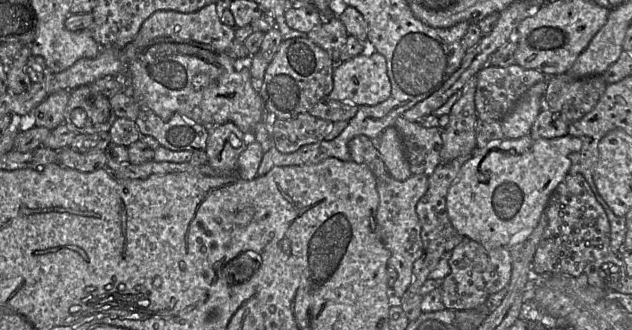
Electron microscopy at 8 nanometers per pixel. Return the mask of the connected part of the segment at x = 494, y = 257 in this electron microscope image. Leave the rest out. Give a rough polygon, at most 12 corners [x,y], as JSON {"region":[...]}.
{"region":[[463,238],[441,282],[445,308],[486,303],[509,285],[507,247]]}

